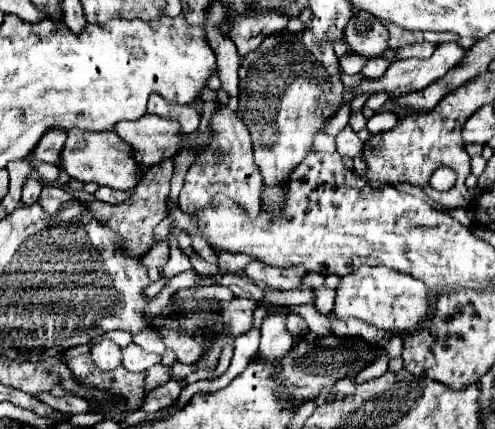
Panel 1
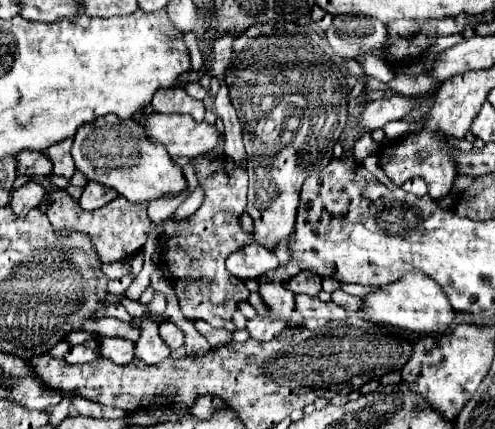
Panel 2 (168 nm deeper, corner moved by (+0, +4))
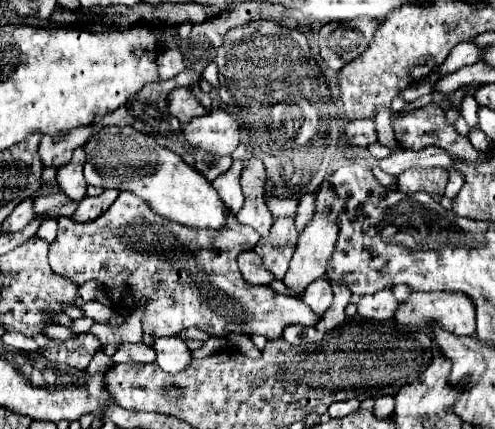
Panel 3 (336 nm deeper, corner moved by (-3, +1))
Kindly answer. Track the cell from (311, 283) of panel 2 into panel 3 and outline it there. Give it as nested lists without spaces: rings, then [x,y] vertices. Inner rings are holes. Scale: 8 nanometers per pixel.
[[[325,277],[315,279],[315,283],[311,283],[305,291],[305,303],[317,313],[323,315],[333,299],[333,291],[331,291],[331,283]]]

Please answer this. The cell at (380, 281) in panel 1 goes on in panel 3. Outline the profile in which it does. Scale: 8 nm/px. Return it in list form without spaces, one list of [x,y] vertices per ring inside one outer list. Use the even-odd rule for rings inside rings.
[[[439,291],[439,293],[411,293],[407,299],[403,299],[395,311],[395,321],[401,325],[415,325],[415,327],[429,327],[435,323],[437,327],[451,331],[453,335],[473,335],[475,333],[475,309],[471,307],[471,301],[465,295]]]

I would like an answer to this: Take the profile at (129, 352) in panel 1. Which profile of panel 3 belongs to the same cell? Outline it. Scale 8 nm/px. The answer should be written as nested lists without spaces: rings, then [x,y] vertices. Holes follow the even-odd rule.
[[[175,335],[173,337],[155,337],[153,349],[157,353],[155,363],[167,373],[179,373],[179,371],[183,371],[183,367],[187,367],[191,363],[191,357],[189,357],[191,351]]]

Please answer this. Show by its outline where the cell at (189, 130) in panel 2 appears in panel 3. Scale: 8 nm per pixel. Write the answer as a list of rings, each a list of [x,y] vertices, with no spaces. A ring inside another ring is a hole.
[[[211,111],[181,129],[193,149],[203,149],[211,155],[231,155],[239,145],[239,131],[239,123],[227,111]]]

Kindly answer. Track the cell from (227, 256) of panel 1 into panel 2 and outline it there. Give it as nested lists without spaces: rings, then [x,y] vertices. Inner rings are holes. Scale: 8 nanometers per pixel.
[[[248,244],[228,256],[226,268],[240,280],[258,280],[258,276],[278,268],[278,258],[260,244]]]

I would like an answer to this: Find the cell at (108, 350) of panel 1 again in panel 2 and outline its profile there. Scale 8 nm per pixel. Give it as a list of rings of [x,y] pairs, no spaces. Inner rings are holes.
[[[104,338],[102,340],[102,356],[110,358],[116,364],[128,364],[134,354],[134,342],[126,338]]]

